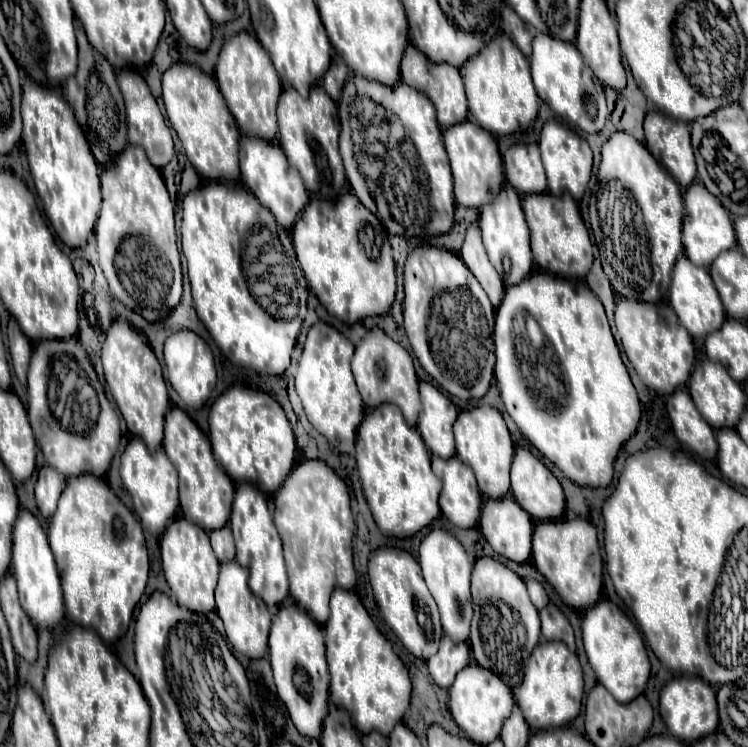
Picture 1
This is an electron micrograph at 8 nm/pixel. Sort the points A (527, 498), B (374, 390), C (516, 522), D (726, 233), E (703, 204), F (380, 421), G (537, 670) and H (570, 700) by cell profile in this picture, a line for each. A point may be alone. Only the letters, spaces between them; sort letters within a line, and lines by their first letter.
A
B
C
D E
F
G H

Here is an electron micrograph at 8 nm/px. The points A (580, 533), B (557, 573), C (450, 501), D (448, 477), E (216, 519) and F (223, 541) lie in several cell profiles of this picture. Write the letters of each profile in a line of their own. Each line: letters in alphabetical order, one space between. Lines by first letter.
A B
C D
E
F

